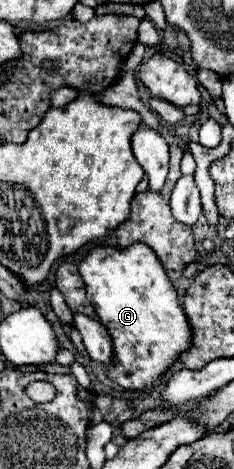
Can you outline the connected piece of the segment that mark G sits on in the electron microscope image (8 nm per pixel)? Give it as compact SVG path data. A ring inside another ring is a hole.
M132 244L126 250L118 248L94 248L82 262L80 262L80 276L86 284L88 302L94 306L100 322L106 326L112 344L114 356L106 370L106 376L128 390L144 390L152 388L170 368L190 348L192 330L188 318L178 302L178 294L166 276L166 270L160 266L156 254L144 244Z

